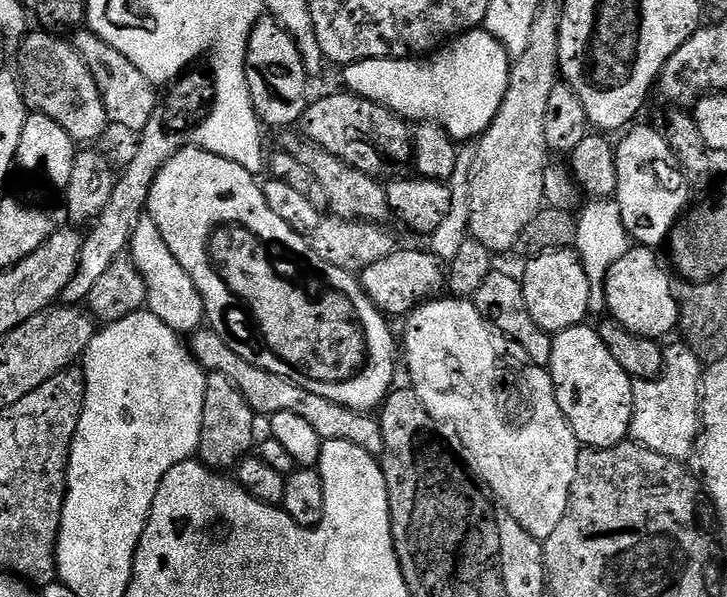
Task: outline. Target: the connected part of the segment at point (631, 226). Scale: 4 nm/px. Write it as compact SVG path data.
M629 127L619 137L620 144L615 145L617 188L614 199L622 210L622 222L629 237L637 245L656 250L667 241L672 227L689 207L690 188L676 163L667 135L652 128L636 127Z

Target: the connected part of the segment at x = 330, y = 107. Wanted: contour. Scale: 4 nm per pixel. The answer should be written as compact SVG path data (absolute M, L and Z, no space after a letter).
M347 90L332 92L321 100L313 99L304 111L299 131L311 143L345 160L368 176L392 178L409 171L412 159L412 128L389 108Z

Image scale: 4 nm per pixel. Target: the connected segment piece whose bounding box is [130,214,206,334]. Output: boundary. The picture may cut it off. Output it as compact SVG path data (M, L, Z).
M147 214L136 221L136 227L132 230L130 259L146 282L147 311L162 318L162 322L166 322L166 326L177 334L191 334L205 323L202 294L198 294L198 286L194 286L194 278L190 278L186 270L182 270L170 246L166 246L166 238L162 238L162 230L158 230L156 223Z

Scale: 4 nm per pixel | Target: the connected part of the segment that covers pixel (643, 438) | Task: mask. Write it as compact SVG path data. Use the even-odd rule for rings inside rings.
M683 342L667 345L664 348L664 371L655 380L635 381L632 393L634 394L634 406L632 407L631 439L658 454L666 454L666 458L674 458L681 462L687 461L689 459L687 456L693 455L701 429L702 365L700 359Z

